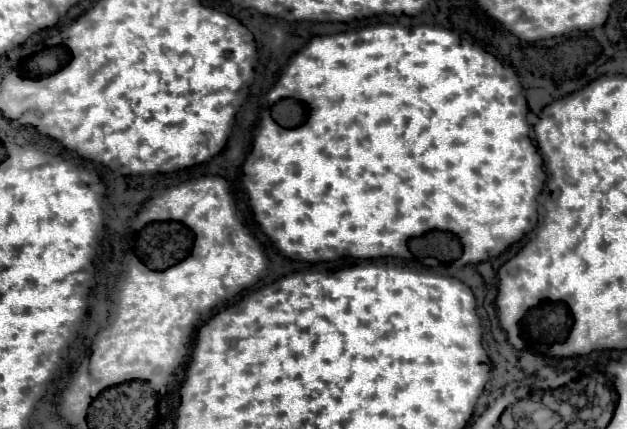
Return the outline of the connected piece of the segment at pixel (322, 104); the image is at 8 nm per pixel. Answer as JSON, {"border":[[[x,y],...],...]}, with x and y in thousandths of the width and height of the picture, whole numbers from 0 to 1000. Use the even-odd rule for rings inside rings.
{"border":[[[593,58],[571,72],[552,72],[531,82],[507,82],[494,100],[475,119],[456,161],[450,166],[440,198],[427,212],[427,235],[447,231],[475,231],[491,245],[491,273],[478,296],[453,301],[434,282],[431,268],[418,268],[415,296],[405,319],[405,343],[396,357],[386,385],[386,427],[396,455],[396,478],[405,497],[408,520],[424,543],[424,552],[459,599],[469,608],[533,608],[545,599],[565,604],[600,604],[600,599],[654,601],[657,592],[646,578],[648,562],[673,548],[683,534],[702,534],[724,543],[740,590],[730,604],[734,618],[766,613],[797,594],[810,571],[833,557],[855,520],[855,455],[864,441],[871,417],[864,399],[864,366],[858,361],[848,324],[842,319],[845,301],[839,287],[839,231],[829,221],[829,193],[823,170],[801,152],[788,128],[772,119],[750,96],[737,96],[727,77],[702,63],[644,63],[641,58]]]}

